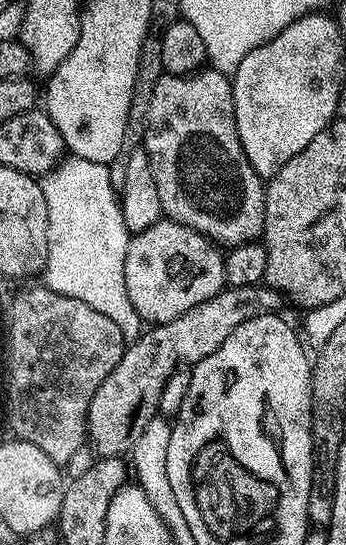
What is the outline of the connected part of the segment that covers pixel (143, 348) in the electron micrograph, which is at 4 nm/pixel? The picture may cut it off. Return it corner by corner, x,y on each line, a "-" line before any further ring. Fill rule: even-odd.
262,283
237,286
236,288
227,286
213,298
193,306
193,310
185,310
185,314
173,318
173,322
148,327
148,332
146,329
137,339
128,343
124,347
121,362
117,362
117,366
113,366
109,378
105,378
105,382
101,382
101,386
97,386
97,394
93,394
93,402
89,402
87,440
94,455
102,458
118,457
120,454
126,453
133,440
133,429
143,428
147,421
157,415
161,390
165,388
165,382
174,374
176,368
198,364
200,360
213,354
213,350
217,350
221,346
221,342
225,342
225,338
229,338
229,334
233,334
233,330
240,322
248,321
249,318
278,313
282,304
285,304
283,293
270,286
264,286

